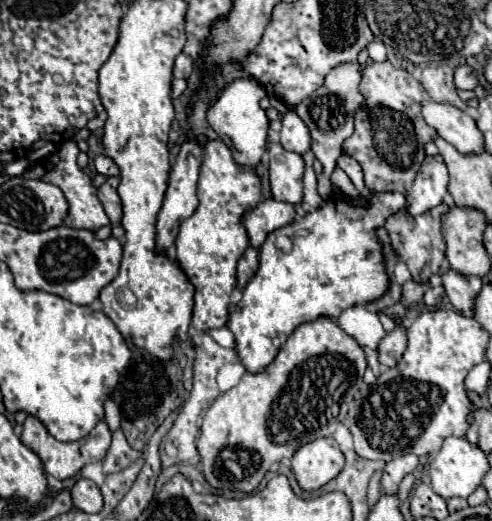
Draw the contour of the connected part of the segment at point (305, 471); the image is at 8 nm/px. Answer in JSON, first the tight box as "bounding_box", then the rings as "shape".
{"bounding_box":[292,437,344,491],"shape":[[[332,437],[300,445],[292,455],[292,471],[302,489],[314,491],[334,479],[344,467],[344,455]]]}

